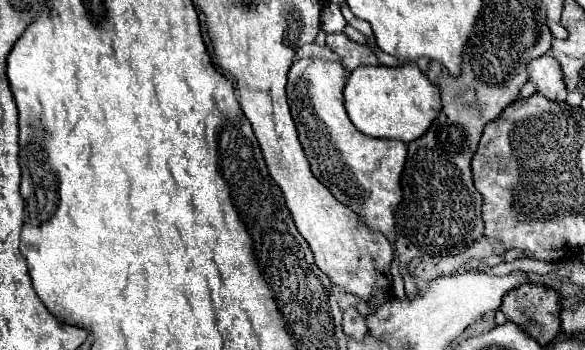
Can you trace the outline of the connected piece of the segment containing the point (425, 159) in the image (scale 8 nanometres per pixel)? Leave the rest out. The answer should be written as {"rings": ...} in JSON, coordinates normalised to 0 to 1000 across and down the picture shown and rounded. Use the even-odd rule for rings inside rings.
{"rings":[[[831,169],[831,186],[797,191],[797,231],[766,231],[766,254],[756,254],[759,306],[738,363],[718,397],[697,409],[697,454],[687,500],[691,574],[677,609],[680,683],[674,694],[687,774],[708,734],[766,729],[773,717],[776,729],[790,723],[797,700],[807,700],[821,677],[821,660],[827,660],[824,557],[810,534],[803,460],[827,363],[885,283],[889,249],[903,231],[906,174],[909,169]],[[793,249],[814,260],[814,306],[786,306],[779,260],[793,260]]]}

